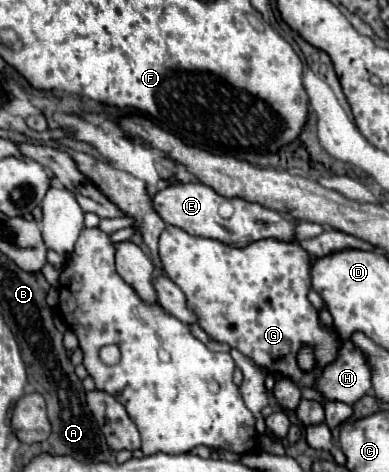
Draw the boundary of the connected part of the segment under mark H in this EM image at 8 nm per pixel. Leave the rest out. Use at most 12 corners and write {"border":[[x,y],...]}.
{"border":[[350,340],[314,382],[324,400],[354,404],[372,388]]}

